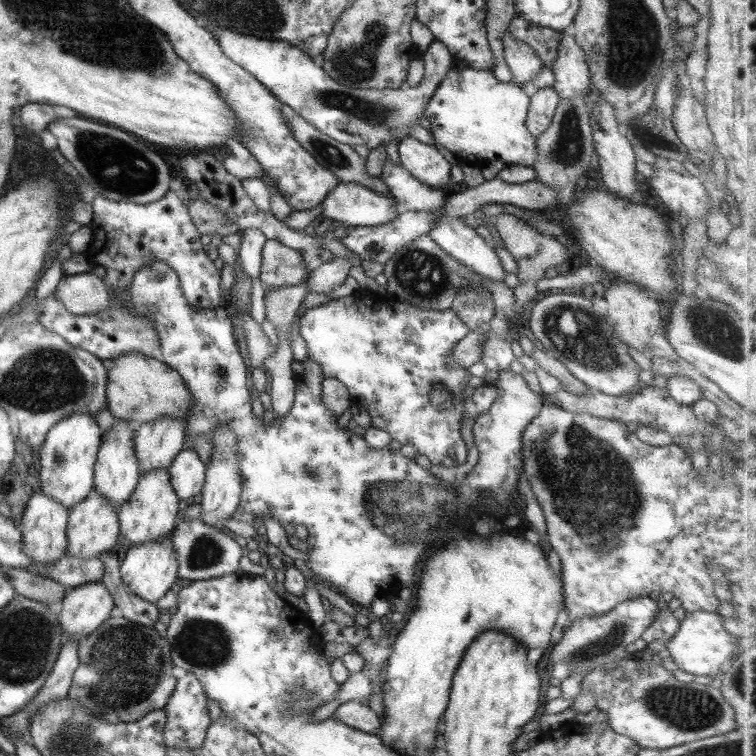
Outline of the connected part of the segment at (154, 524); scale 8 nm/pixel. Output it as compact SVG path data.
M157 468L141 473L135 486L129 500L125 500L126 502L116 512L119 532L132 546L153 542L171 534L177 522L176 516L179 514L179 499L169 484L166 469Z

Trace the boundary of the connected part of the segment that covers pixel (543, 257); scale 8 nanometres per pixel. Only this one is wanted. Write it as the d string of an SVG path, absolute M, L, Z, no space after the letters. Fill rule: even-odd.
M508 213L499 214L493 217L492 226L496 228L503 246L509 251L517 265L516 276L519 283L512 289L512 292L515 308L518 309L525 302L531 301L531 298L536 294L535 284L537 280L544 277L545 270L555 268L555 266L559 266L563 262L569 262L569 256L565 246L555 242L551 235L542 235L538 231L531 230L531 227L514 215Z

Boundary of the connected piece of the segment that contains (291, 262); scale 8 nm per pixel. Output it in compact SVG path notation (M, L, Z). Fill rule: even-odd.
M266 239L263 242L260 257L259 280L264 291L269 290L269 288L281 288L281 286L293 286L293 284L303 283L309 271L303 267L305 263L303 263L299 252L273 239Z

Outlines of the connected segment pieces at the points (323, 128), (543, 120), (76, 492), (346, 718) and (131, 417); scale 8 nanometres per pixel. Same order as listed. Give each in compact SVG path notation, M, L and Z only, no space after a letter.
M203 17L199 24L215 37L217 45L229 60L255 77L278 101L292 108L319 132L341 144L359 146L364 153L377 146L386 146L389 140L398 143L401 138L410 136L409 128L423 115L425 102L437 84L445 78L452 61L447 48L433 40L420 55L424 72L416 86L403 85L396 89L381 90L347 88L331 80L322 67L314 64L305 52L284 41L269 42L253 36L243 36L218 28Z
M552 87L535 89L529 91L529 94L529 106L523 125L527 132L535 137L549 126L560 98Z
M74 413L49 428L38 451L40 490L68 512L93 488L93 465L103 436L98 427L93 417Z
M347 701L341 703L333 714L345 725L351 726L361 732L377 735L379 733L380 720L368 706L361 705L359 701Z
M125 352L119 354L117 358L109 360L110 368L106 373L105 397L107 409L113 419L119 423L131 424L135 431L141 424L168 417L187 423L186 417L190 414L190 409L194 406L193 396L185 387L183 380L169 366L166 366L159 357L143 356L137 352Z

